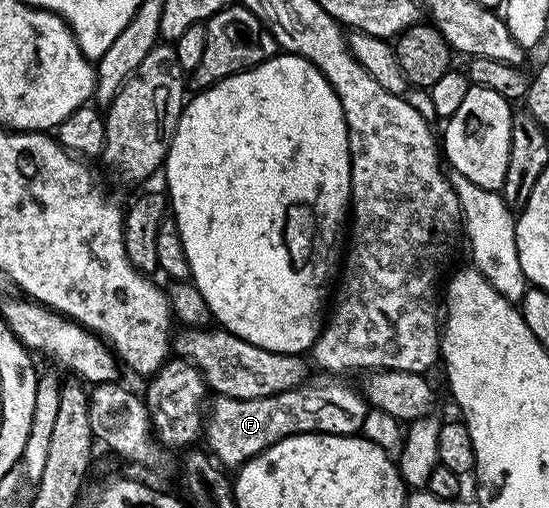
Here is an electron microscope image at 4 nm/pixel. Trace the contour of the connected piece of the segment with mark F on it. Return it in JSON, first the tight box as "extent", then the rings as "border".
{"extent":[204,384,363,470],"border":[[[317,384],[314,388],[307,387],[295,387],[274,396],[254,400],[236,400],[214,395],[205,418],[204,447],[218,465],[236,470],[252,456],[266,452],[275,442],[288,436],[298,436],[304,432],[351,436],[362,431],[363,397],[356,387],[348,388],[345,384]]]}

